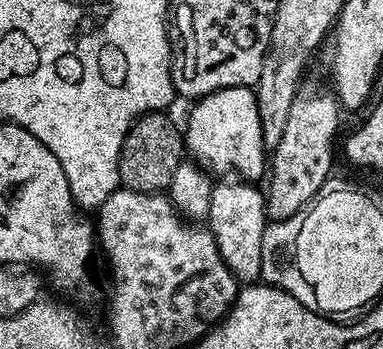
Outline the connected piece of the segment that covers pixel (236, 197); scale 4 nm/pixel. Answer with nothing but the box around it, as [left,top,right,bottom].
[206,180,270,284]

